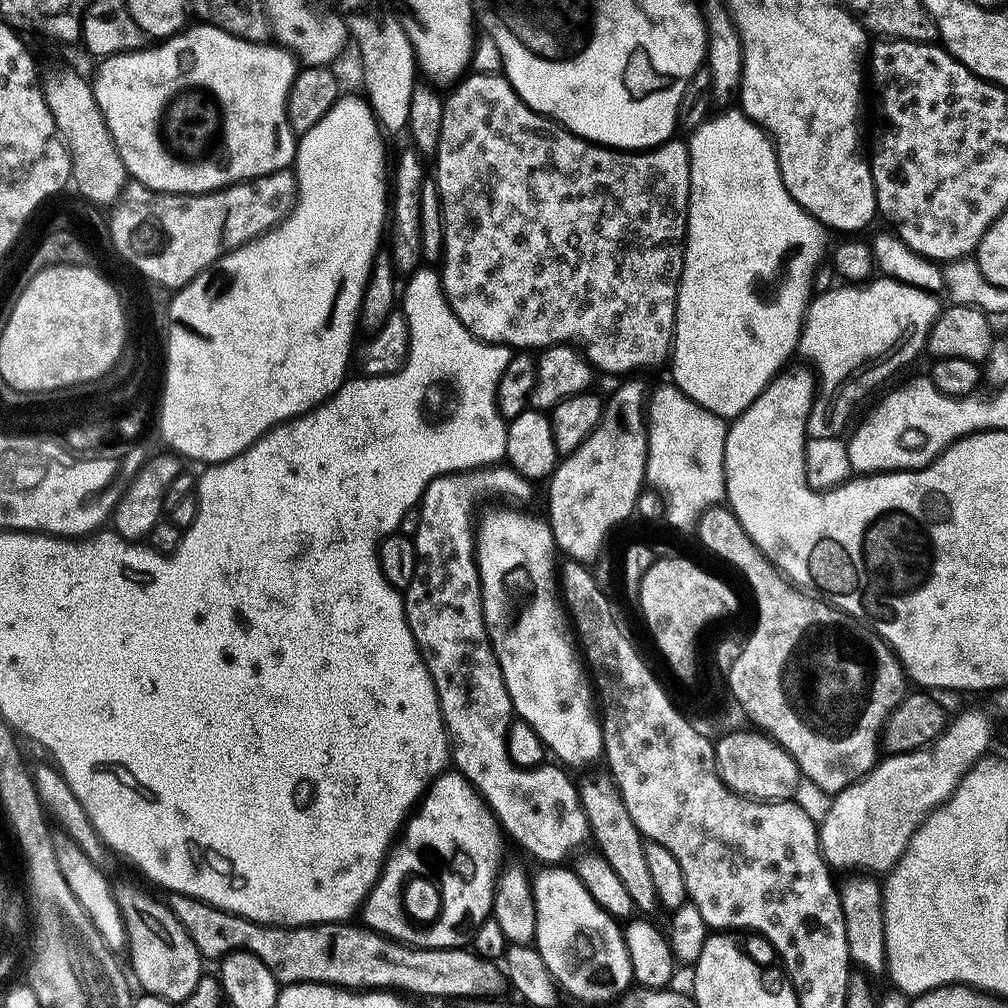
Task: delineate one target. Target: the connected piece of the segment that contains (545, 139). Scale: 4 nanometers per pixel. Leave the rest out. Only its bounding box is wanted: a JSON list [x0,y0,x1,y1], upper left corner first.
[434,74,692,378]

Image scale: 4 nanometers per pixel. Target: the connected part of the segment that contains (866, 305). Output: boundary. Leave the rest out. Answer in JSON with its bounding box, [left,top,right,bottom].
[798,278,942,439]

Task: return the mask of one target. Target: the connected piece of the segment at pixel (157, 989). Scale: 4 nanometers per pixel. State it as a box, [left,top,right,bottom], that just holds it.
[115,887,206,1006]

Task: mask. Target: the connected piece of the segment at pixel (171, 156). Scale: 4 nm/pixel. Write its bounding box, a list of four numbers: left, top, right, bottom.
[94,26,298,196]

